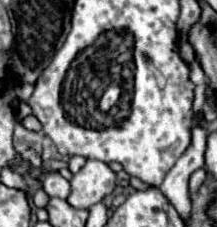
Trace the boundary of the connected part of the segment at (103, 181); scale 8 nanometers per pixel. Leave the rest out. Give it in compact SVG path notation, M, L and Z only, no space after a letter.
M89 158L85 166L73 176L71 196L67 198L67 202L75 208L89 208L113 194L117 184L119 178L109 164Z

